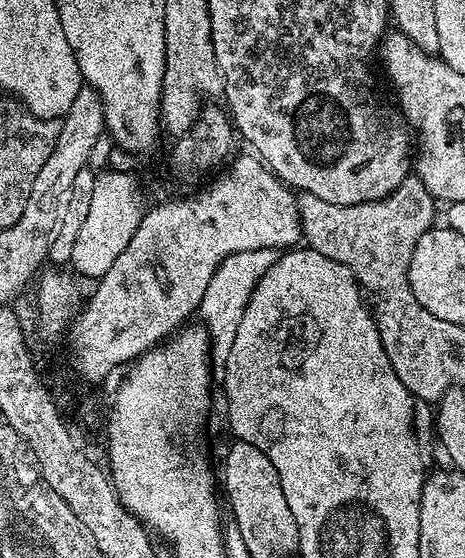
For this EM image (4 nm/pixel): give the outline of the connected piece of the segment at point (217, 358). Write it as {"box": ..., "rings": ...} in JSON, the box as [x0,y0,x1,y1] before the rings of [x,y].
{"box":[197,248,276,377],"rings":[[[273,248],[244,250],[226,256],[224,262],[220,262],[216,274],[212,274],[212,282],[208,282],[208,290],[204,290],[204,298],[200,302],[197,315],[202,316],[201,323],[210,334],[210,358],[215,377],[225,377],[228,354],[232,350],[232,342],[236,339],[240,318],[244,316],[244,310],[248,306],[248,298],[252,298],[252,290],[274,264],[275,259],[276,252]]]}

